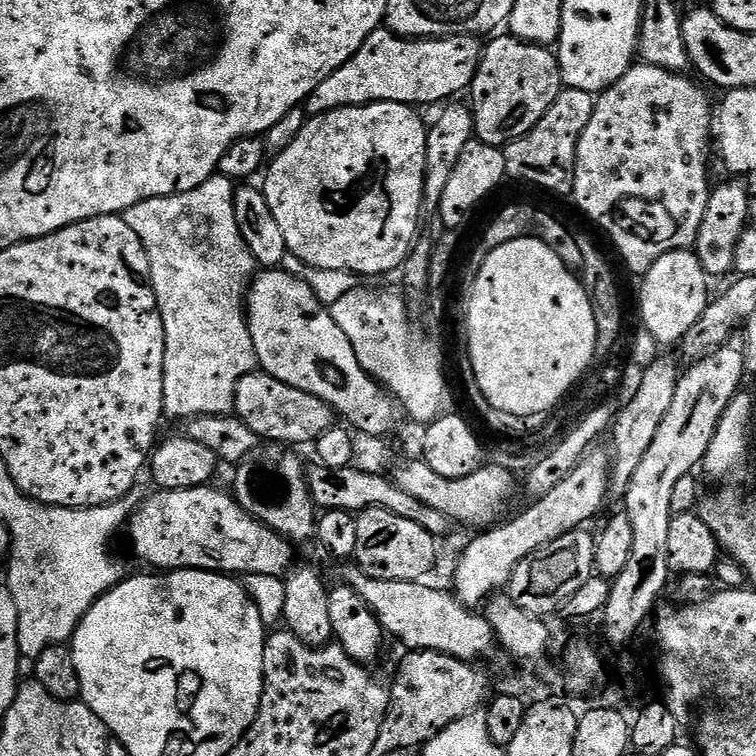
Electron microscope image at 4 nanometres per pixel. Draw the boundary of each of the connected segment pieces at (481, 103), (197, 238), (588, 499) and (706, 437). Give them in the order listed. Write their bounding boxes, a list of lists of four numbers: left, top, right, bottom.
[[470,34,562,149],[122,174,258,422],[454,446,612,606],[602,342,746,640]]

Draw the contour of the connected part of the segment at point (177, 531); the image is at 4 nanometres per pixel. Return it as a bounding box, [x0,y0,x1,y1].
[126,486,294,578]

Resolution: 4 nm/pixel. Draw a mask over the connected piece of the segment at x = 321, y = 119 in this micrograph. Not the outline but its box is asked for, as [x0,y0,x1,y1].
[262,100,428,276]

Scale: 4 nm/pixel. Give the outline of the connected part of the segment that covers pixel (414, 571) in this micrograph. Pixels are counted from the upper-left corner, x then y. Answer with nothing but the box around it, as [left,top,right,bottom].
[354,508,437,582]

